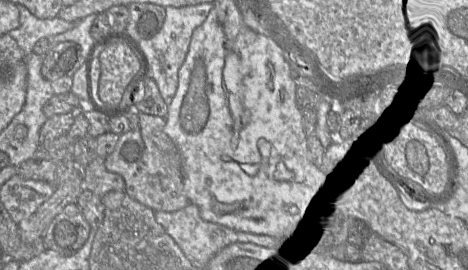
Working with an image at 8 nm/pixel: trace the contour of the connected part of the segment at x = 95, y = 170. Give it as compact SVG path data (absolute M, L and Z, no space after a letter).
M100 156L83 168L84 190L90 190L98 196L111 191L125 191L123 177L107 170L105 159Z

